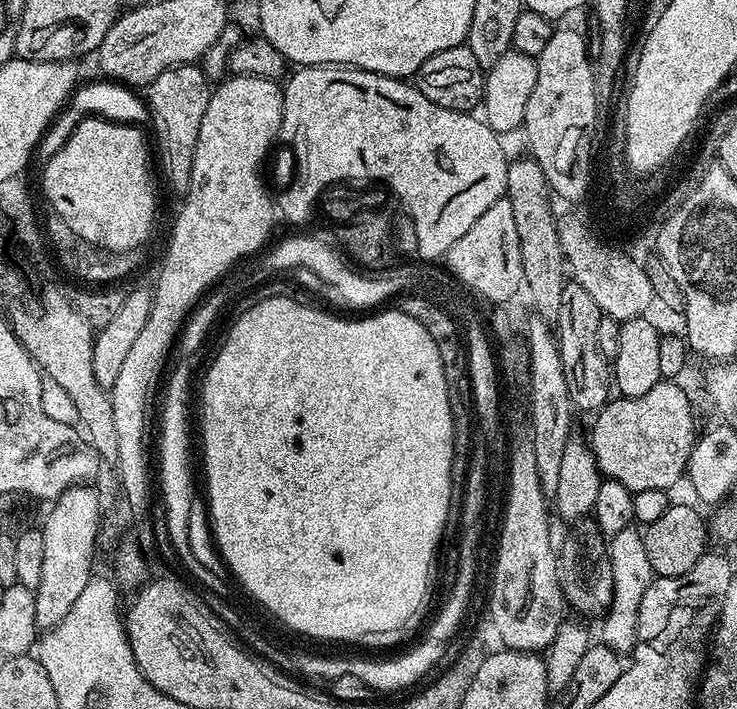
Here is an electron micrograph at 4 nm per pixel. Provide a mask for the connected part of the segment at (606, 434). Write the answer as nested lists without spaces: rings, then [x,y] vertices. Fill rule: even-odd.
[[[661,382],[653,386],[650,390],[646,390],[646,394],[641,396],[625,396],[623,398],[609,399],[608,403],[595,413],[592,424],[592,436],[590,435],[590,447],[594,458],[596,459],[596,467],[600,469],[601,477],[609,480],[617,480],[622,486],[629,488],[632,493],[638,493],[647,488],[662,488],[665,490],[671,489],[671,484],[676,484],[687,473],[688,459],[690,458],[691,450],[695,446],[698,439],[698,431],[696,432],[696,416],[692,413],[692,404],[688,401],[688,396],[682,389],[676,385],[676,382]]]

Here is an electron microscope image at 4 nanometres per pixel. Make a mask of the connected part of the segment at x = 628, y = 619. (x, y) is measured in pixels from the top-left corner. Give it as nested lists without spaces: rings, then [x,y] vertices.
[[[635,527],[618,530],[607,541],[610,566],[614,570],[614,594],[612,604],[603,613],[604,625],[600,628],[599,639],[607,648],[621,654],[631,653],[636,645],[636,627],[638,626],[638,606],[642,602],[642,594],[652,584],[654,573],[650,566],[650,558],[646,558],[646,546],[643,535]]]

